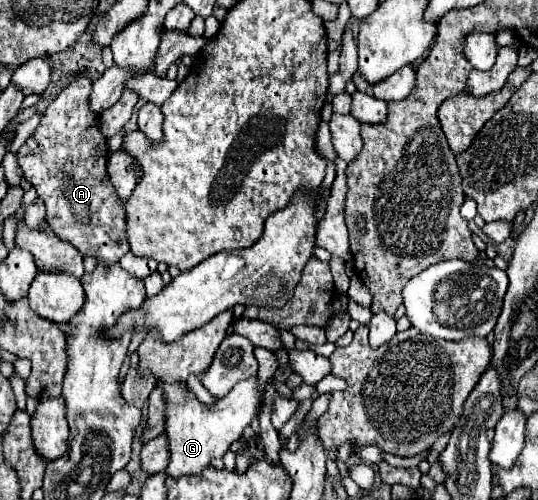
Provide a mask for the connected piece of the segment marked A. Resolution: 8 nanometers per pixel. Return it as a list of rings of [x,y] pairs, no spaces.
[[[77,76],[47,108],[37,126],[35,134],[19,148],[19,166],[25,172],[25,178],[35,186],[37,194],[47,204],[47,222],[59,234],[61,240],[71,242],[81,254],[95,254],[99,262],[111,266],[119,262],[123,254],[129,252],[127,234],[125,234],[125,214],[123,202],[119,200],[111,180],[107,176],[107,140],[99,130],[99,116],[89,110],[87,96],[91,92],[91,80]]]

